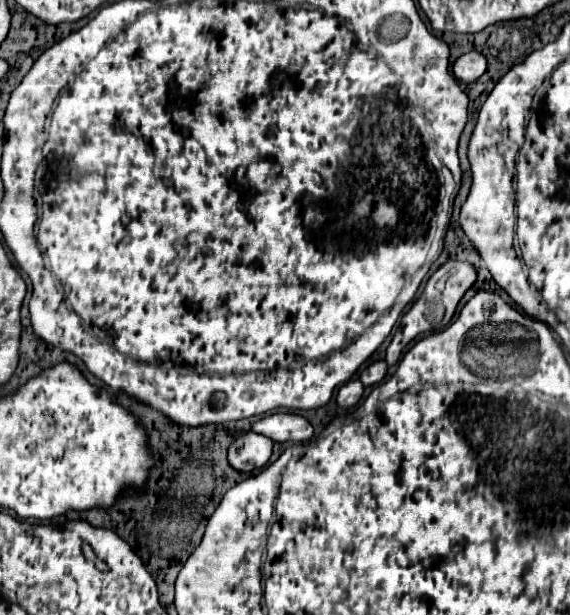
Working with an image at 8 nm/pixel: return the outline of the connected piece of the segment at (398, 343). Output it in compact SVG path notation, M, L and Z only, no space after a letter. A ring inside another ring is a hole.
M455 260L445 262L445 264L427 280L423 294L413 302L413 306L409 308L409 312L401 318L401 324L399 324L399 328L397 328L397 334L393 336L393 340L391 340L389 348L387 348L387 358L385 358L387 364L389 364L389 366L397 364L397 360L401 358L405 346L407 346L409 342L413 342L417 336L443 330L443 328L451 322L451 318L453 318L453 314L455 314L455 310L457 310L459 300L461 300L463 294L475 284L475 280L477 280L477 272L475 272L475 268L473 268L469 262L455 262Z

